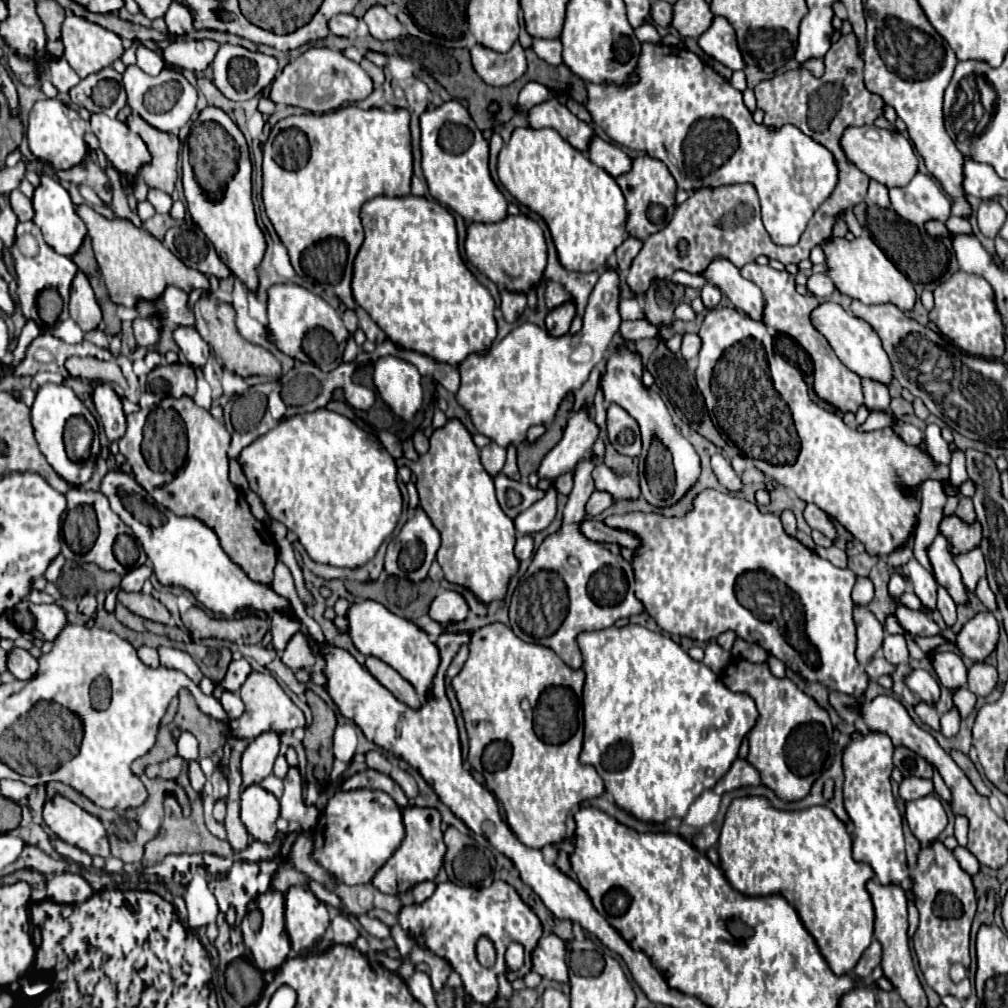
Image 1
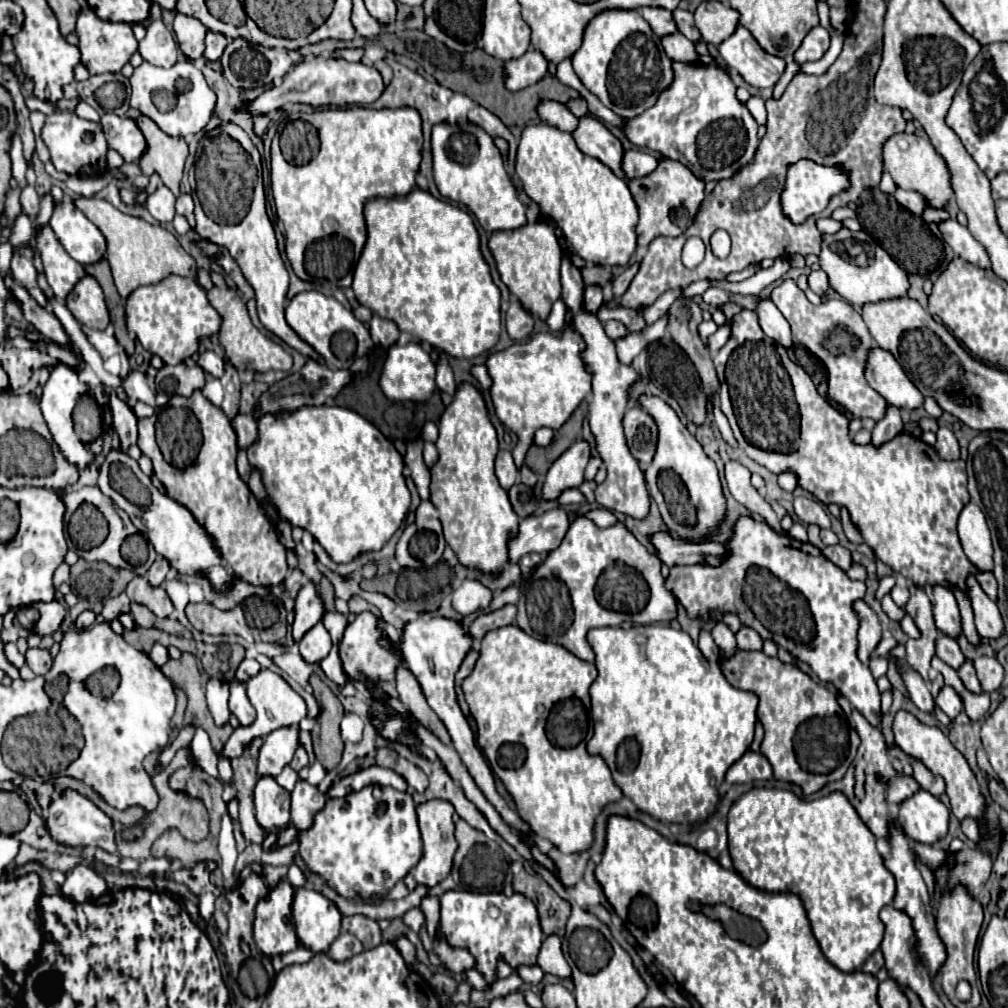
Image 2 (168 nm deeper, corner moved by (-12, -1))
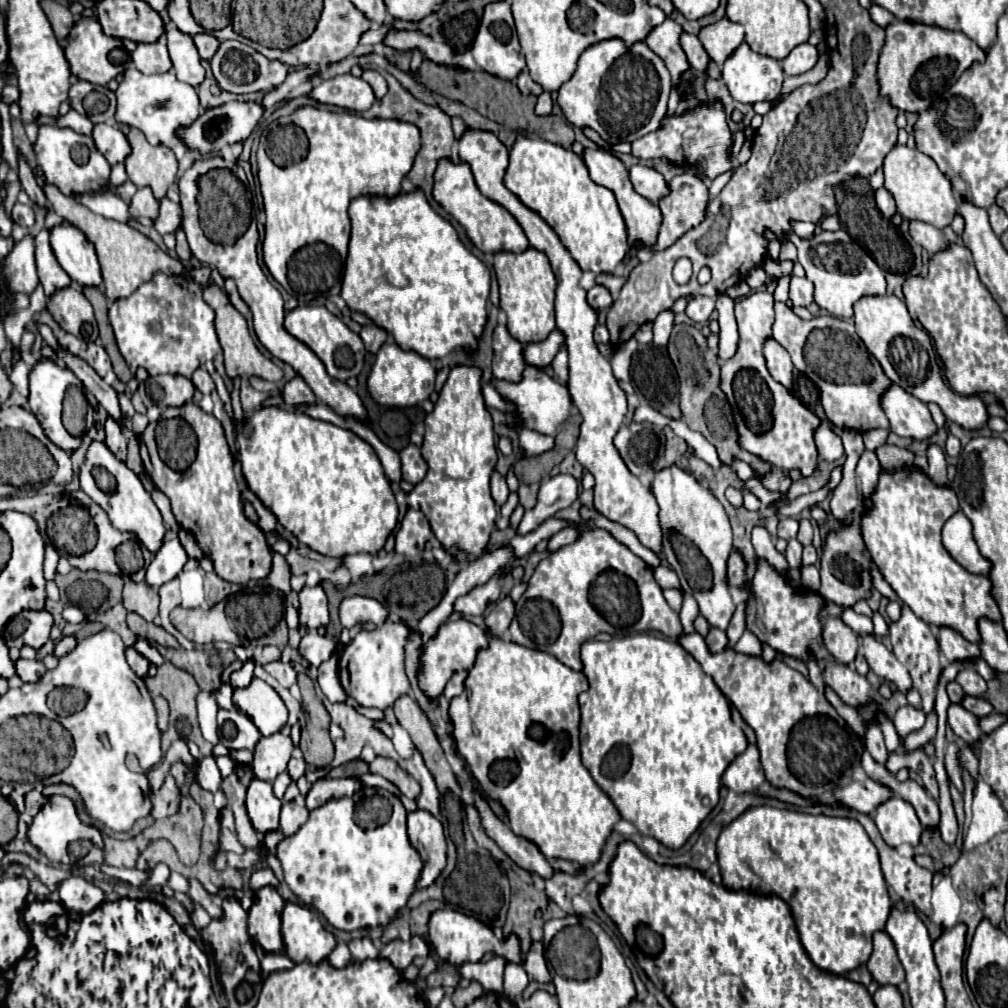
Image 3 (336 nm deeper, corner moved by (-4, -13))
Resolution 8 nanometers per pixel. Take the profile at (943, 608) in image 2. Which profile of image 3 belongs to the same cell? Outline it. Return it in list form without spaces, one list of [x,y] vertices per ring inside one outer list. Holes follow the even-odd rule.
[[[940,626],[938,628],[938,644],[940,644],[940,650],[942,650],[942,654],[946,656],[948,662],[980,656],[978,644],[966,640],[964,636],[960,636],[960,632],[956,632],[950,626]]]

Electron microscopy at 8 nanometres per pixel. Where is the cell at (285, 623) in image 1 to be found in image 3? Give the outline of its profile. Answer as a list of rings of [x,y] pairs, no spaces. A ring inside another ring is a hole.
[[[320,586],[302,588],[300,596],[300,632],[304,630],[318,630],[320,626],[328,624],[328,600]]]

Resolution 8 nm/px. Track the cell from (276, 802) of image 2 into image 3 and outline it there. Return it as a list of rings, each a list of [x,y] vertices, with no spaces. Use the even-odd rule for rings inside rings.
[[[252,780],[246,796],[246,810],[256,832],[266,834],[280,828],[280,800],[272,794],[272,784],[264,780]]]

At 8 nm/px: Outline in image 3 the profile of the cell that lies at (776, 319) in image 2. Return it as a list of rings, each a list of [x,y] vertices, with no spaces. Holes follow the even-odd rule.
[[[772,336],[764,340],[762,352],[764,352],[764,358],[766,358],[766,364],[768,364],[768,370],[770,370],[772,378],[778,380],[780,384],[784,384],[790,392],[794,392],[792,390],[794,364],[790,360],[790,354]]]

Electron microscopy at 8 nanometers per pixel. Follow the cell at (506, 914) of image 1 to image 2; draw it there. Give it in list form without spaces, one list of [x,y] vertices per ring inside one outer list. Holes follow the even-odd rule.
[[[450,890],[440,896],[440,930],[450,946],[466,948],[476,958],[480,970],[492,984],[496,980],[494,968],[498,958],[504,958],[512,968],[520,964],[536,964],[542,944],[542,930],[536,906],[522,894],[506,898],[504,894],[478,894],[468,890]]]

